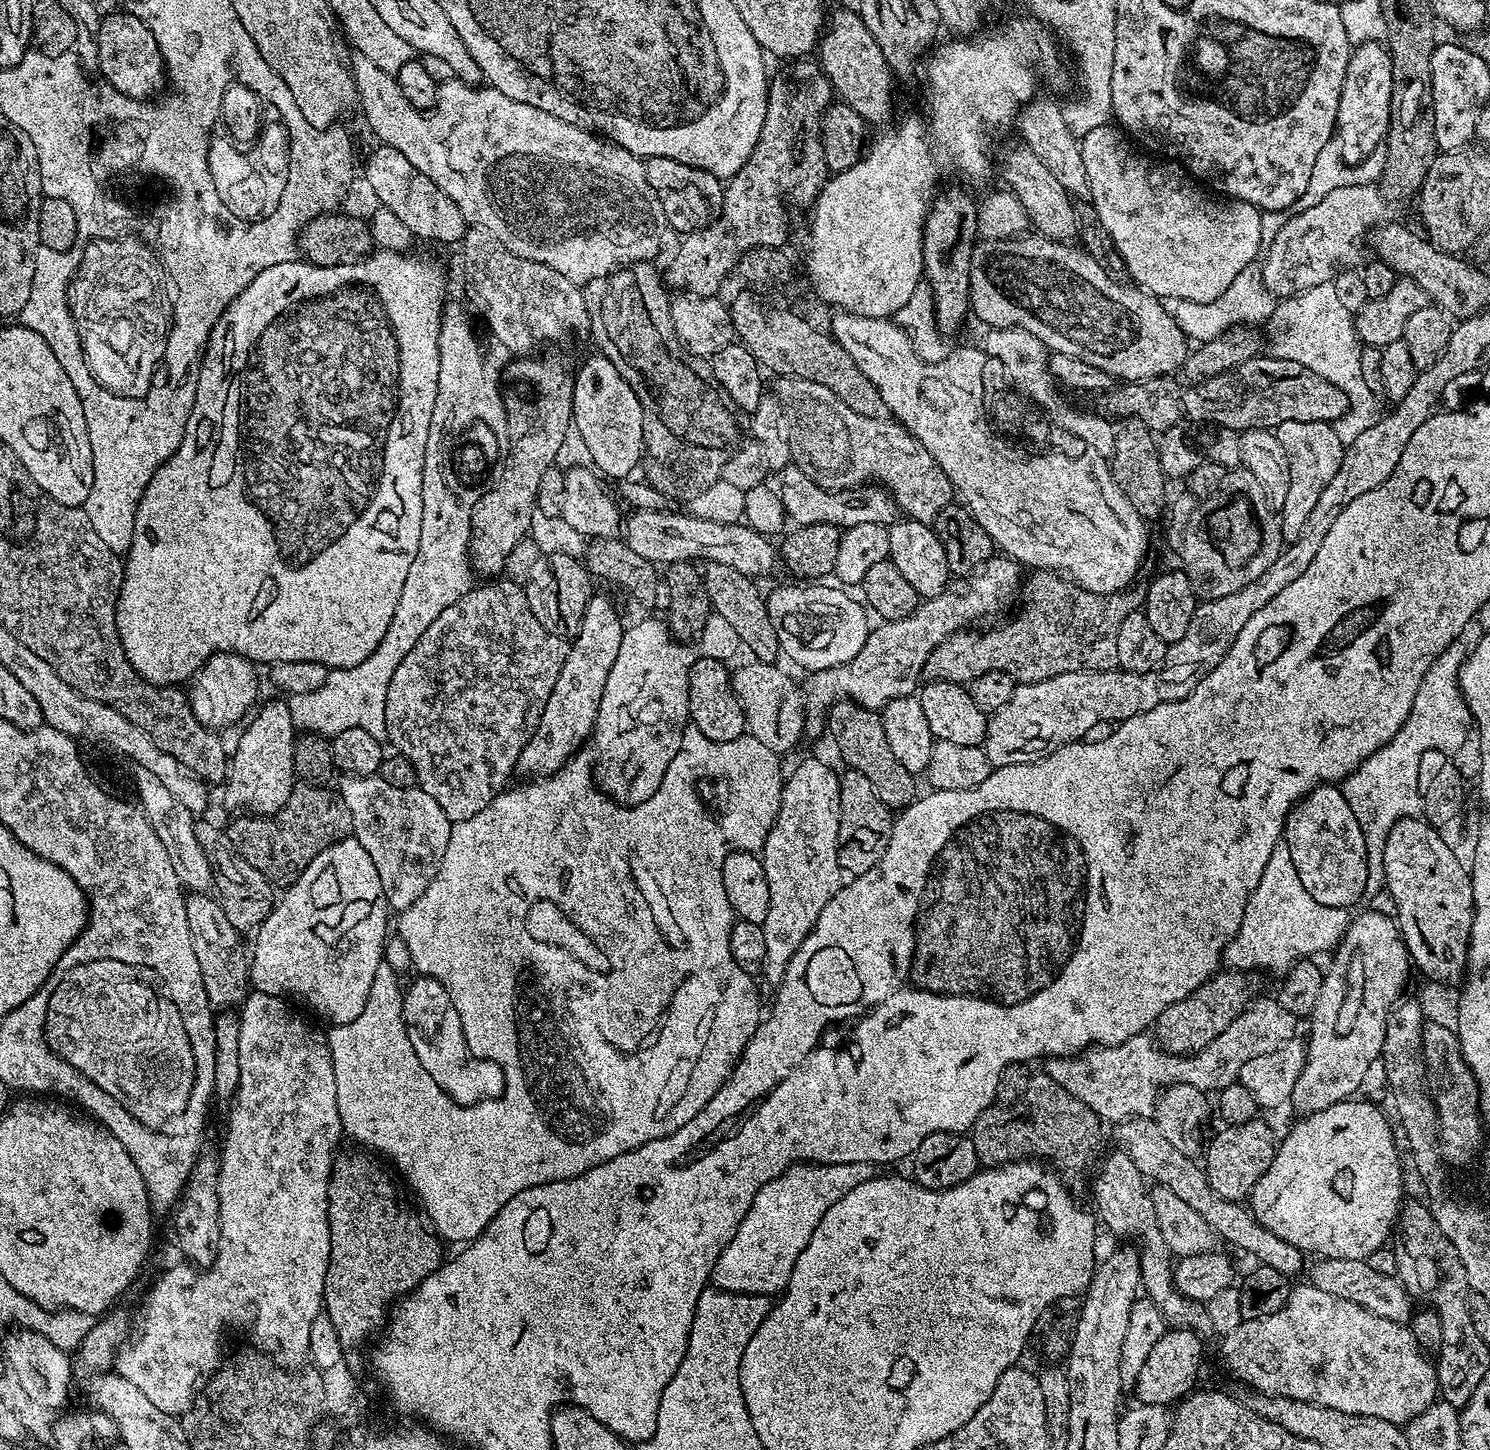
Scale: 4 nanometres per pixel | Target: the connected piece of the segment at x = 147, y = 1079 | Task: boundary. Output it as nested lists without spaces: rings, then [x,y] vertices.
[[[95,960],[94,962],[86,962],[85,964],[74,966],[70,971],[63,973],[61,980],[64,981],[62,981],[60,985],[55,985],[55,987],[52,988],[52,997],[48,1003],[46,1026],[44,1027],[44,1032],[45,1035],[47,1035],[48,1044],[52,1047],[52,1051],[55,1052],[61,1060],[65,1060],[67,1064],[74,1066],[74,1070],[78,1070],[86,1079],[94,1081],[103,1092],[114,1097],[139,1124],[156,1130],[161,1126],[167,1125],[164,1124],[167,1120],[174,1119],[173,1121],[175,1121],[177,1118],[183,1117],[185,1113],[188,1112],[190,1094],[192,1093],[192,1087],[196,1081],[194,1050],[190,1050],[190,1038],[186,1038],[186,1026],[182,1026],[182,1016],[178,1014],[178,1010],[173,1006],[172,1001],[168,999],[167,995],[149,979],[145,969],[134,966],[133,964],[127,964],[126,962]]]

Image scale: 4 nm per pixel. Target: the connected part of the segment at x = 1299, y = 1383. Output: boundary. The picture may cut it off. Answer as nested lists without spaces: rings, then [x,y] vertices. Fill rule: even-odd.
[[[1311,1282],[1297,1283],[1288,1304],[1278,1314],[1245,1319],[1234,1334],[1223,1337],[1222,1343],[1229,1370],[1238,1379],[1245,1380],[1252,1387],[1249,1389],[1266,1396],[1285,1396],[1330,1410],[1342,1410],[1342,1414],[1385,1419],[1399,1426],[1407,1425],[1438,1400],[1435,1363],[1414,1342],[1411,1327],[1382,1318],[1354,1302],[1346,1302],[1346,1298],[1326,1294]]]

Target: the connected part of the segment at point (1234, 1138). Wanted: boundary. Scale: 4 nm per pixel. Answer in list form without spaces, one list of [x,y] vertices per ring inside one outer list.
[[[1263,1118],[1221,1129],[1209,1146],[1207,1143],[1208,1157],[1202,1160],[1203,1170],[1208,1175],[1210,1186],[1219,1196],[1237,1202],[1247,1201],[1258,1178],[1262,1178],[1262,1174],[1270,1170],[1270,1162],[1274,1162],[1278,1136],[1272,1133],[1271,1126]]]

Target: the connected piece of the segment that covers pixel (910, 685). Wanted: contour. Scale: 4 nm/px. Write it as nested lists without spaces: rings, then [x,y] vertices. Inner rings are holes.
[[[993,554],[968,576],[949,579],[946,590],[937,596],[927,597],[914,614],[901,620],[877,623],[862,650],[848,662],[811,673],[807,677],[809,680],[802,684],[807,735],[816,736],[825,731],[828,709],[839,700],[855,700],[863,708],[880,710],[894,698],[913,695],[921,687],[928,660],[938,645],[956,632],[967,629],[971,620],[994,615],[1000,604],[1008,608],[1015,600],[1017,603],[1022,592],[1020,571],[1021,565],[1012,557]]]

